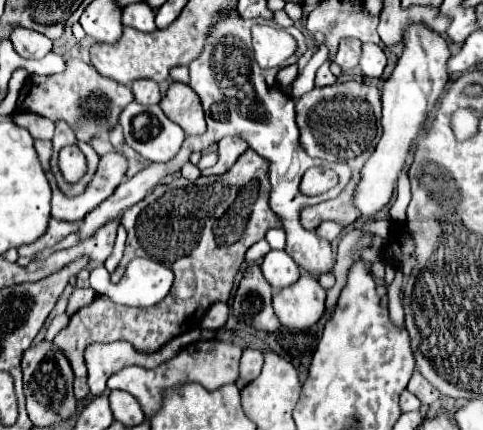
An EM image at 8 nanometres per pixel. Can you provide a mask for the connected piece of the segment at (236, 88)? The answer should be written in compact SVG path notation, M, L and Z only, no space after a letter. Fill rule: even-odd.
M221 16L221 22L215 26L213 34L205 42L205 50L201 58L193 60L189 64L189 76L191 82L189 86L199 94L203 102L203 110L207 116L207 132L201 136L187 136L179 154L165 164L149 164L145 170L141 170L137 176L123 180L117 190L101 202L97 208L93 208L81 222L79 228L79 238L91 238L97 228L105 226L105 222L121 220L123 212L137 202L141 202L161 180L163 176L175 174L187 164L189 156L193 152L201 152L209 148L211 144L217 144L223 136L241 136L251 150L255 150L259 156L263 156L269 162L269 182L271 182L271 192L269 192L269 202L271 210L281 218L283 228L287 232L287 246L285 252L309 274L319 276L323 272L331 272L333 268L333 256L331 256L331 244L329 240L323 240L315 230L307 230L301 226L301 210L305 206L313 206L331 198L337 198L339 192L349 184L351 180L351 168L341 164L333 164L333 170L339 174L339 184L319 196L303 196L299 192L299 182L305 170L311 166L319 168L331 168L329 162L321 158L309 158L305 150L299 144L299 128L295 122L295 100L281 90L277 90L275 74L267 74L261 70L253 58L253 48L251 48L251 26L255 20L243 20L239 16Z

